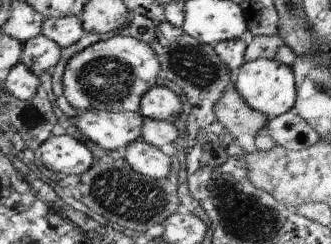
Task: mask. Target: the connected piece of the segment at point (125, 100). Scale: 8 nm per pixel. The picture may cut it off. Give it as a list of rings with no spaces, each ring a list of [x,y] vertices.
[[[114,36],[110,39],[107,39],[106,41],[100,41],[96,42],[93,45],[90,45],[89,47],[86,47],[85,49],[82,49],[81,51],[78,51],[75,55],[72,55],[69,58],[69,61],[67,65],[65,66],[64,73],[62,75],[62,88],[65,94],[65,97],[67,98],[67,101],[76,109],[79,111],[83,110],[99,110],[99,111],[114,111],[114,112],[137,112],[138,107],[140,106],[140,101],[142,98],[142,95],[152,86],[157,84],[158,82],[161,82],[161,64],[158,58],[158,55],[149,47],[148,43],[145,43],[144,41],[135,39],[134,37],[130,36]]]

